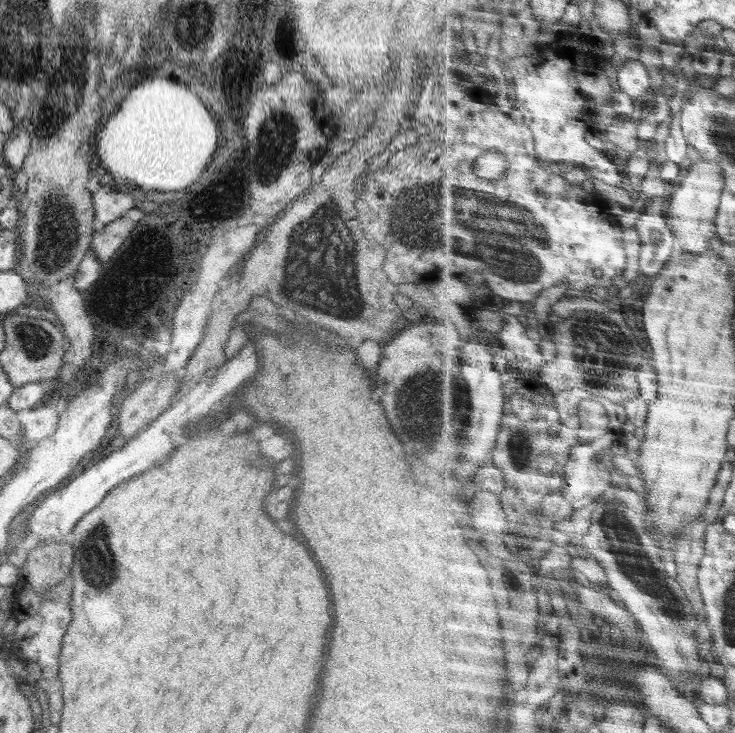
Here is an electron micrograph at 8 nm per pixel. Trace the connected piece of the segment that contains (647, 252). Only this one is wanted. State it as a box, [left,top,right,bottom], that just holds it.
[635,198,675,276]

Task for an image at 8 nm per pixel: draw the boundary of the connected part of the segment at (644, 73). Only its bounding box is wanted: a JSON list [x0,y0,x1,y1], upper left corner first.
[617,60,653,100]

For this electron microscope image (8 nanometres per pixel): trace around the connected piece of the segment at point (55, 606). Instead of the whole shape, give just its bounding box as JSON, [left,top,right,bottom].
[7,579,73,681]

